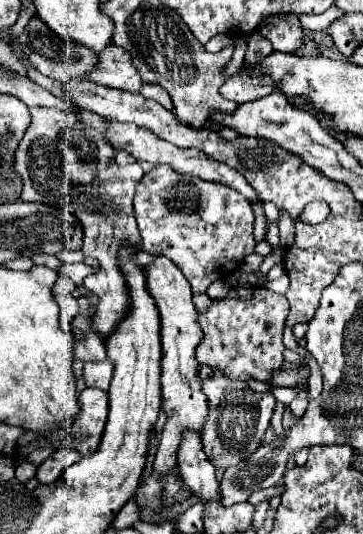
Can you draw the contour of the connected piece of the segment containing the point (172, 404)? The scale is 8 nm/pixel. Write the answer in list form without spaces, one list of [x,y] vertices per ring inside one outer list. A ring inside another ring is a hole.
[[[156,257],[154,263],[144,267],[146,277],[146,289],[156,301],[158,313],[160,313],[160,343],[162,343],[162,409],[168,411],[168,423],[164,431],[160,433],[160,445],[154,457],[154,475],[152,479],[146,479],[142,487],[136,493],[136,499],[142,507],[150,509],[162,509],[160,495],[160,475],[168,471],[176,471],[176,451],[180,445],[180,435],[184,429],[196,429],[204,425],[204,415],[208,415],[208,403],[200,391],[200,379],[196,379],[196,347],[202,341],[202,329],[198,323],[198,313],[192,305],[192,291],[190,283],[184,277],[184,273],[166,257]]]

